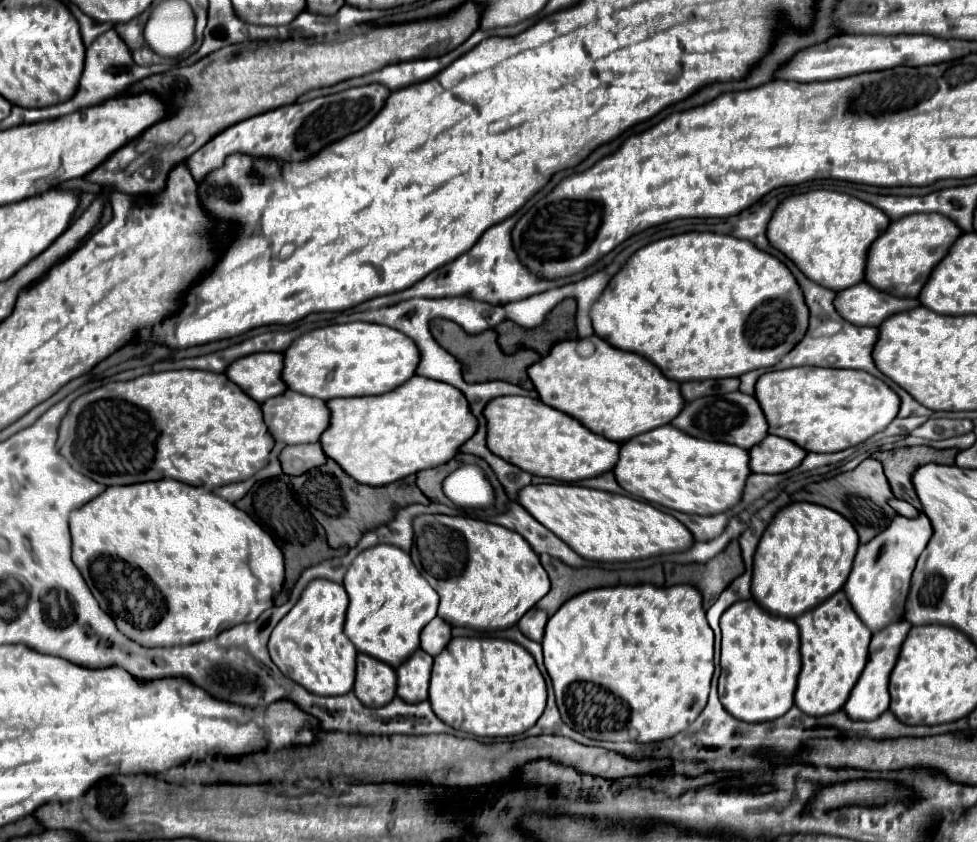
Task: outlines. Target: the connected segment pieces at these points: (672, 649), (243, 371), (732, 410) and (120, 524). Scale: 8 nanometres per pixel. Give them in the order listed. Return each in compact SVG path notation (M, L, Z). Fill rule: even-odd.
M637 584L637 586L607 586L607 588L591 588L585 590L573 600L567 600L547 622L545 626L545 636L541 640L543 646L543 656L545 656L545 668L551 676L553 688L555 688L555 698L557 706L561 712L563 722L581 732L587 738L593 740L611 740L611 742L657 742L675 736L677 732L685 730L705 708L707 696L709 696L709 684L713 676L713 630L707 624L703 602L701 602L701 592L691 586L691 584L677 584L677 586L667 586L659 588L653 584Z
M259 352L235 360L225 374L253 400L265 402L287 390L283 380L283 360L285 356L281 352Z
M743 392L705 396L705 398L697 398L693 402L687 402L683 412L671 424L675 428L687 432L689 436L703 438L703 440L729 442L729 444L737 444L747 450L753 448L755 444L759 444L767 436L767 428L769 428L755 396L749 396Z
M157 480L157 482L141 482L141 484L131 484L131 486L109 486L103 494L81 506L79 510L73 510L69 516L69 528L71 528L71 538L73 538L73 562L83 574L91 594L107 612L117 628L129 636L133 642L141 646L179 646L179 644L195 644L207 638L217 636L221 630L243 624L243 622L253 622L257 620L267 608L273 606L277 594L283 588L283 578L285 578L285 568L283 568L283 552L275 544L275 540L243 510L239 510L235 504L227 502L225 498L213 494L211 490L203 486L189 486L181 484L179 480Z

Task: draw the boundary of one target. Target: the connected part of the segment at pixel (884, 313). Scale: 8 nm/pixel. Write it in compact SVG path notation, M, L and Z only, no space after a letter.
M861 282L845 288L835 298L837 312L857 326L881 326L889 316L921 306L919 298L899 298Z

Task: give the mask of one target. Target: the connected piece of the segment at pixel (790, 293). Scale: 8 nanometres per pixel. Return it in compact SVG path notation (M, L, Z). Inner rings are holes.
M687 232L669 236L637 250L609 280L591 312L595 334L619 350L629 350L651 360L677 382L741 376L781 362L805 336L809 308L791 270L775 256L759 250L749 240L727 234Z

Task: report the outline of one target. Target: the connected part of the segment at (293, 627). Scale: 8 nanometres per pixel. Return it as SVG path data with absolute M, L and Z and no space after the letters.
M313 580L307 584L291 612L281 618L269 638L269 654L277 668L313 694L335 696L353 690L357 650L343 634L347 604L349 598L343 584Z

